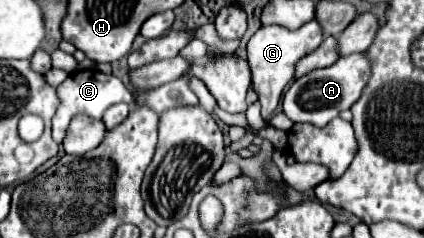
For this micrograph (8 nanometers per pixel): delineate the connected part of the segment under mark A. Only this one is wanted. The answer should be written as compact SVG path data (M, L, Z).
M363 53L339 57L339 61L333 67L315 69L293 81L293 85L283 95L283 113L295 123L313 123L317 127L323 127L361 97L361 91L369 83L369 77L371 65Z

